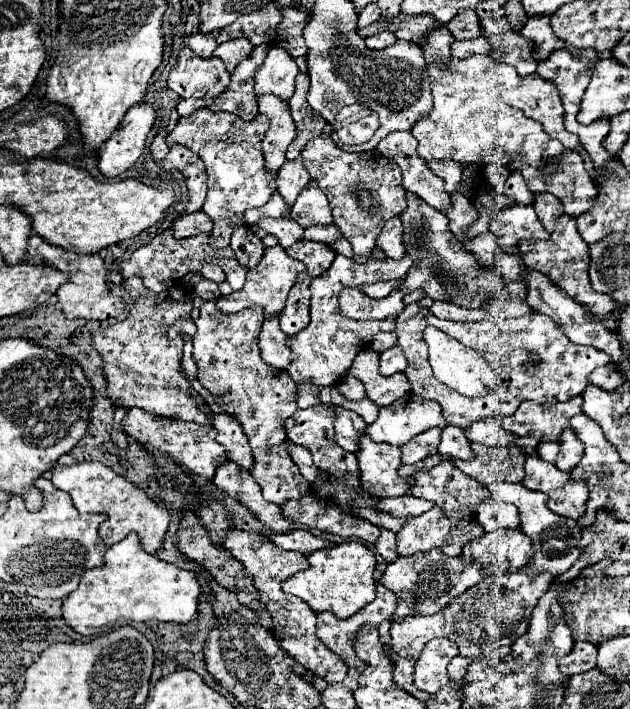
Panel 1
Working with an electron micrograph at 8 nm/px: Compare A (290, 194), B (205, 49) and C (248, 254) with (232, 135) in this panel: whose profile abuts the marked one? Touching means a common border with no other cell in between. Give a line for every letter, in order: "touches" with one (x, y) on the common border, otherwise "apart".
A: touches (276, 182)
B: apart
C: touches (233, 231)

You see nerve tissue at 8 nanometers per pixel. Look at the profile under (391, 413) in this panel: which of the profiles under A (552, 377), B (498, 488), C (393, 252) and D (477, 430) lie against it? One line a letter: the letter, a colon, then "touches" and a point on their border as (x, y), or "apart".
A: touches (428, 399)
B: apart
C: apart
D: apart

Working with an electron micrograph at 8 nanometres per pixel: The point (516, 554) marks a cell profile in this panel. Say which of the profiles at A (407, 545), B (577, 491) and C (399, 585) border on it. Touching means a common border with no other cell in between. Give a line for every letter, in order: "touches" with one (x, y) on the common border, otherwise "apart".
A: touches (470, 542)
B: apart
C: touches (471, 564)

